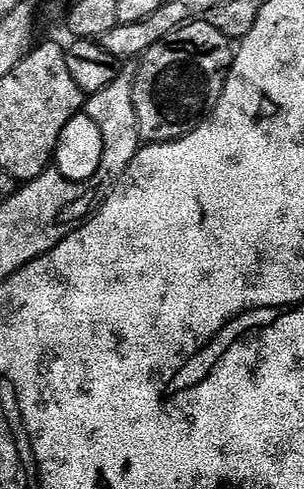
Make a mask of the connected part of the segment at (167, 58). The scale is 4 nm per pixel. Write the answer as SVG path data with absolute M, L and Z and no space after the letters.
M205 21L187 23L157 41L153 49L143 54L133 85L133 109L137 109L140 140L144 144L172 143L197 130L214 111L225 89L232 58L232 40Z

